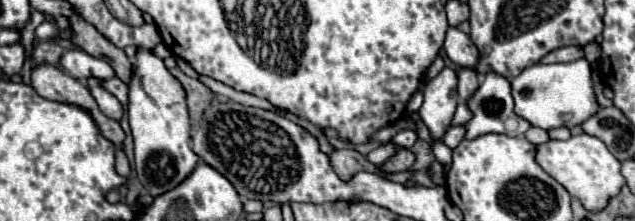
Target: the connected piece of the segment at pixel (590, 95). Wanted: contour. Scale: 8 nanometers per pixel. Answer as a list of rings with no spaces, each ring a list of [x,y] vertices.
[[[587,59],[553,65],[531,65],[519,77],[511,79],[511,95],[515,99],[515,113],[529,121],[533,127],[541,127],[545,131],[557,127],[579,127],[583,121],[587,121],[587,117],[593,117],[601,109],[593,91]]]

